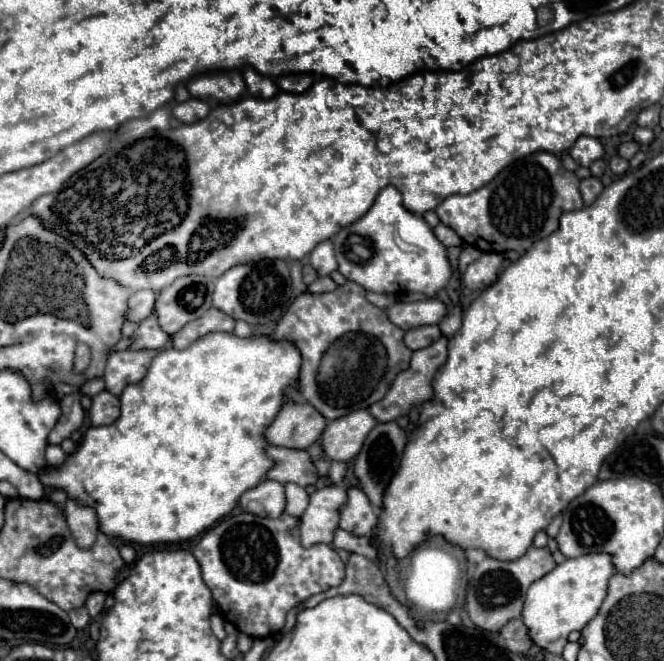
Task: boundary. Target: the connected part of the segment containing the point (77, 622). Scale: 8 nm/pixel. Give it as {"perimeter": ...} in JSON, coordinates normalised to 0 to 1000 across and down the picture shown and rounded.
{"perimeter":[[[130,918],[108,921],[108,924],[105,924],[105,939],[108,939],[108,946],[111,946],[114,952],[123,952],[123,949],[130,949],[130,946],[136,943],[136,930],[133,930]]]}

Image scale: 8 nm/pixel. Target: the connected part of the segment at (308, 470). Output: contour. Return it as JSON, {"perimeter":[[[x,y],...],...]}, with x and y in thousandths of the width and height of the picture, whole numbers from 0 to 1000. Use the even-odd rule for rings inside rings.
{"perimeter":[[[404,676],[401,685],[416,697],[401,722],[419,731],[446,731],[452,737],[473,734],[479,728],[479,713],[464,688],[464,682],[431,679],[431,676]]]}

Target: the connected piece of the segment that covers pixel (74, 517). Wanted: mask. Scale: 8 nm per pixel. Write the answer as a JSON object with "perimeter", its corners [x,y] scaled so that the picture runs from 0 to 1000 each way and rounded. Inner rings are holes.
{"perimeter":[[[102,755],[96,770],[102,794],[111,800],[111,812],[117,812],[117,825],[139,825],[142,812],[148,809],[145,773],[139,767],[120,764],[114,755]]]}

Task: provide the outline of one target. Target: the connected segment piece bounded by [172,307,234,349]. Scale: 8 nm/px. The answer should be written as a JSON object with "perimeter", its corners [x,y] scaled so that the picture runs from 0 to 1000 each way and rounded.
{"perimeter":[[[313,467],[304,480],[280,489],[268,504],[259,507],[259,522],[265,528],[280,528],[298,510],[307,510],[319,501],[352,501],[352,483],[331,467]]]}

